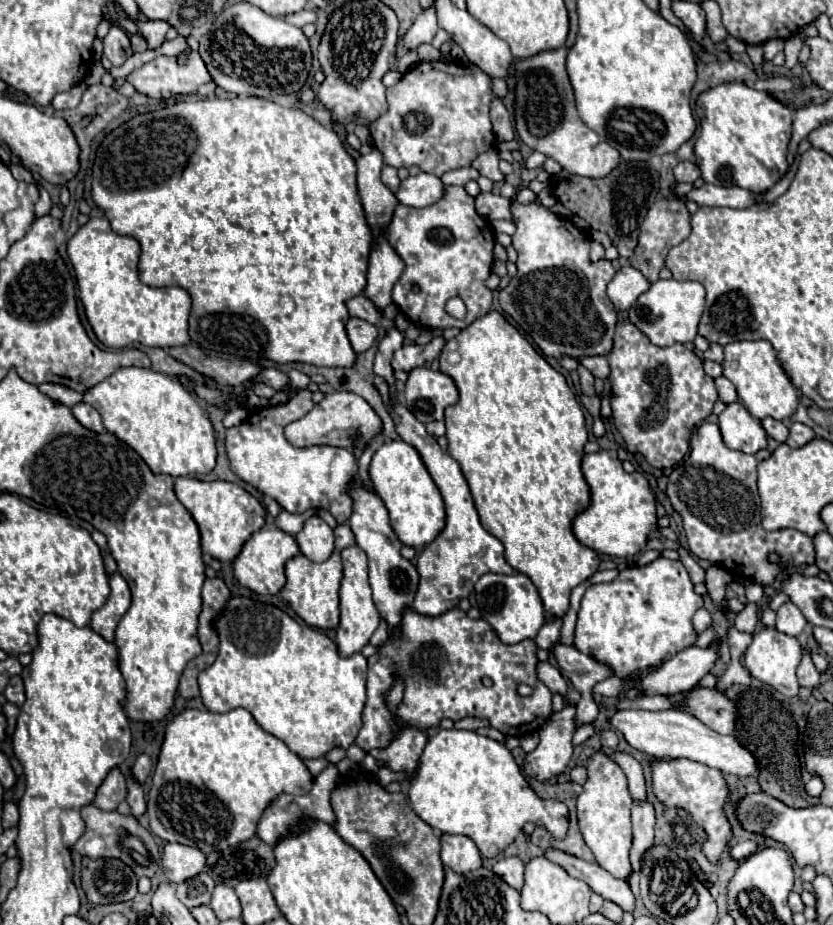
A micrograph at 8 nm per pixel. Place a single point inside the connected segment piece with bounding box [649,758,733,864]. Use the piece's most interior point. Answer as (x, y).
(701, 791)

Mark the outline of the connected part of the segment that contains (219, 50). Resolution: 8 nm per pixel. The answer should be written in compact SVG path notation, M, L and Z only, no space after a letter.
M247 2L227 6L217 16L211 30L199 40L199 54L219 88L259 98L301 92L313 62L309 40L301 28L287 24L283 18L273 18Z

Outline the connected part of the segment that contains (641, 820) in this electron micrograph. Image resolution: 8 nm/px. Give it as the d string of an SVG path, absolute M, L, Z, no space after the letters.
M649 802L633 804L633 846L631 846L631 868L639 872L643 866L643 856L653 846L653 826L655 826L655 810Z

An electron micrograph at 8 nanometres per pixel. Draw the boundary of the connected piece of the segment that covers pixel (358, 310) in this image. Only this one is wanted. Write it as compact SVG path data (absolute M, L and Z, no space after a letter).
M363 294L351 298L351 300L347 302L347 308L349 308L349 314L355 316L355 318L367 320L367 322L371 322L371 324L375 324L375 326L381 324L383 312L381 312L379 308L375 308L375 304L373 304L367 296L363 296Z

